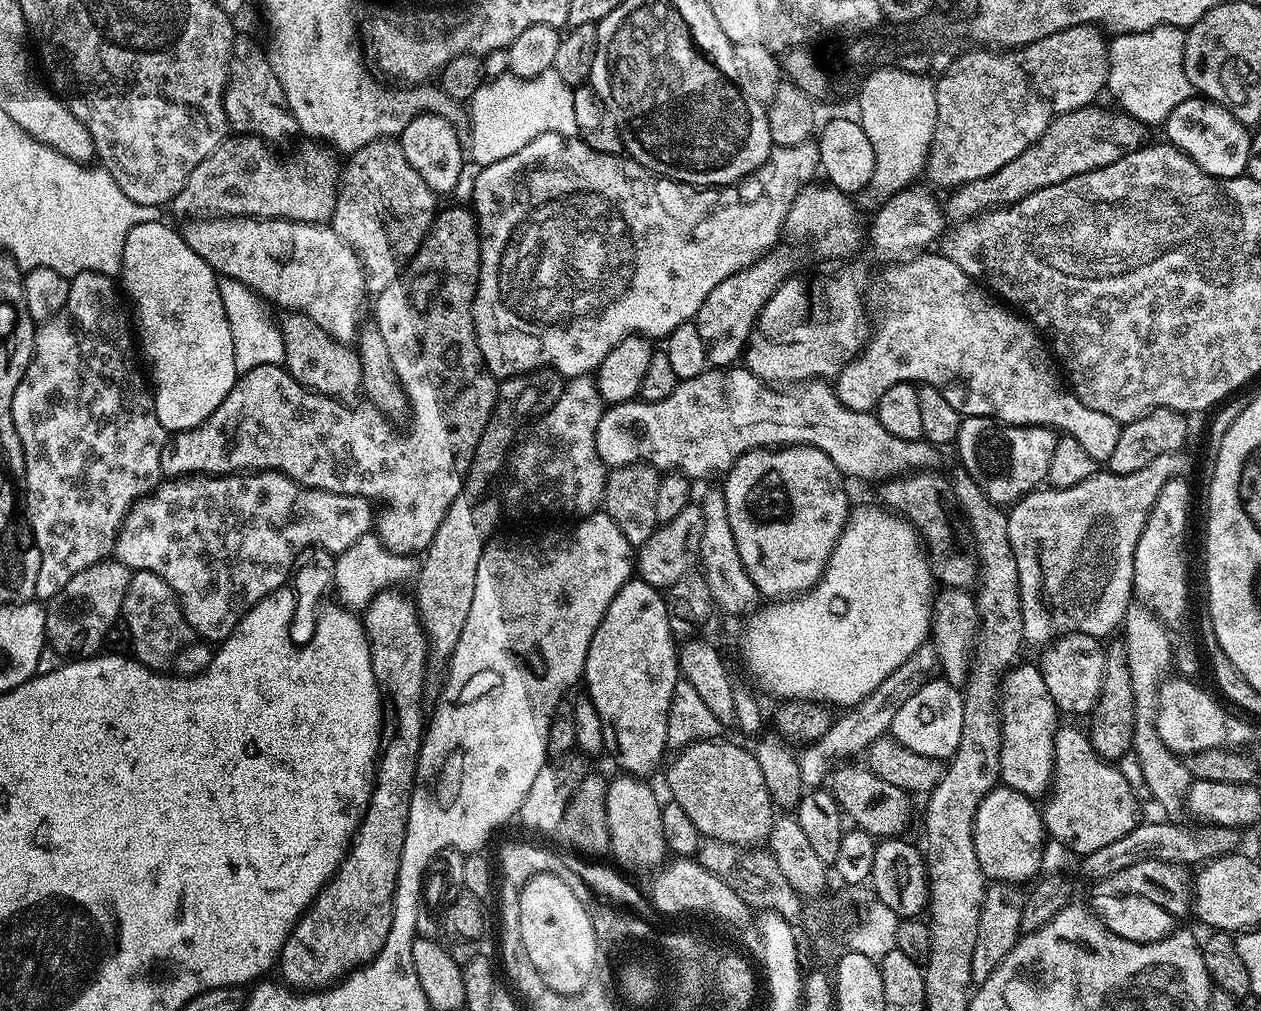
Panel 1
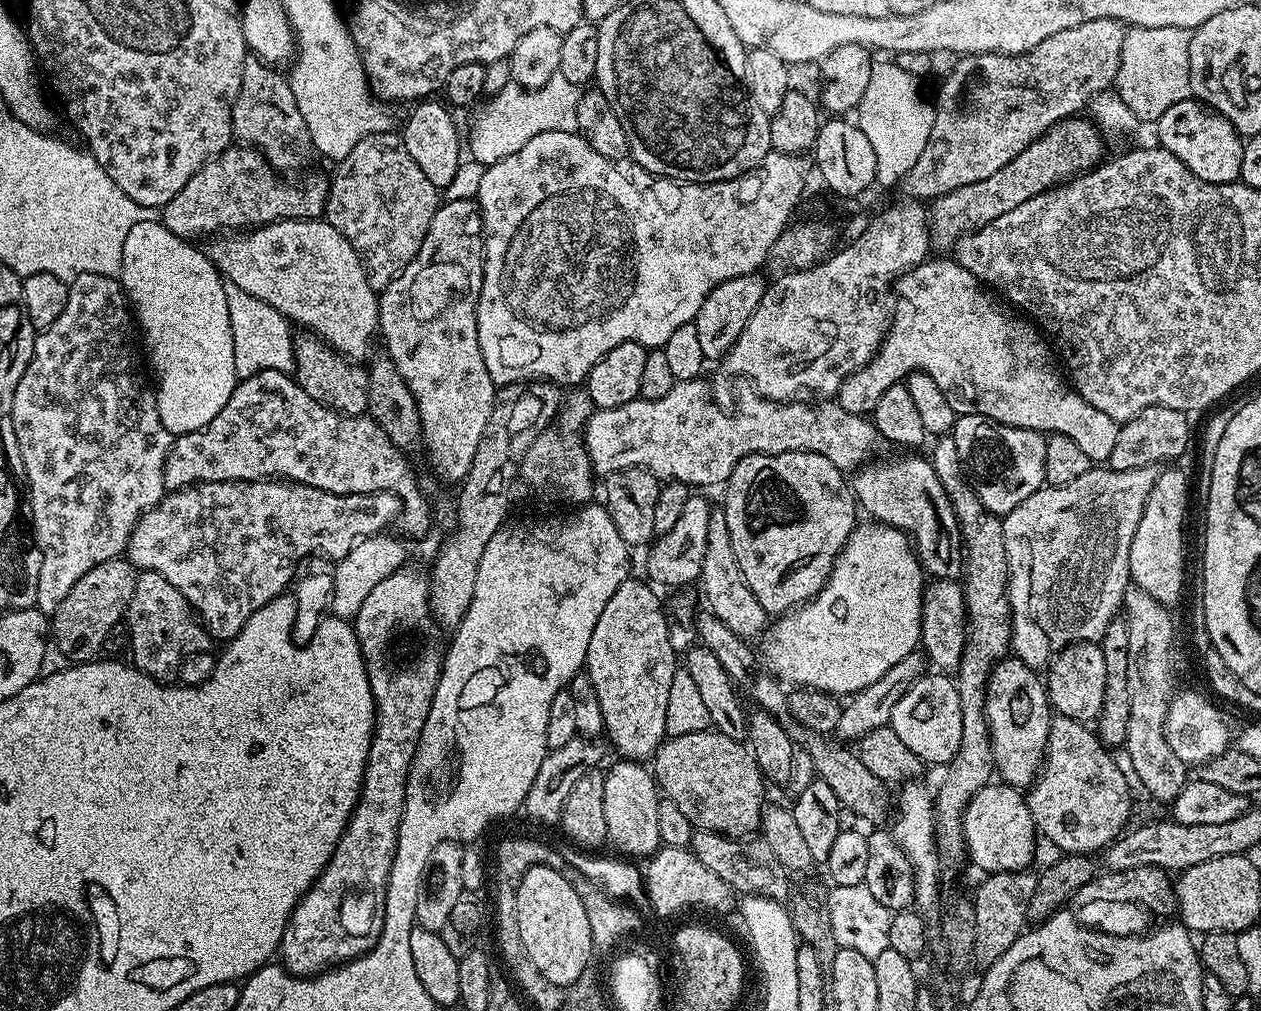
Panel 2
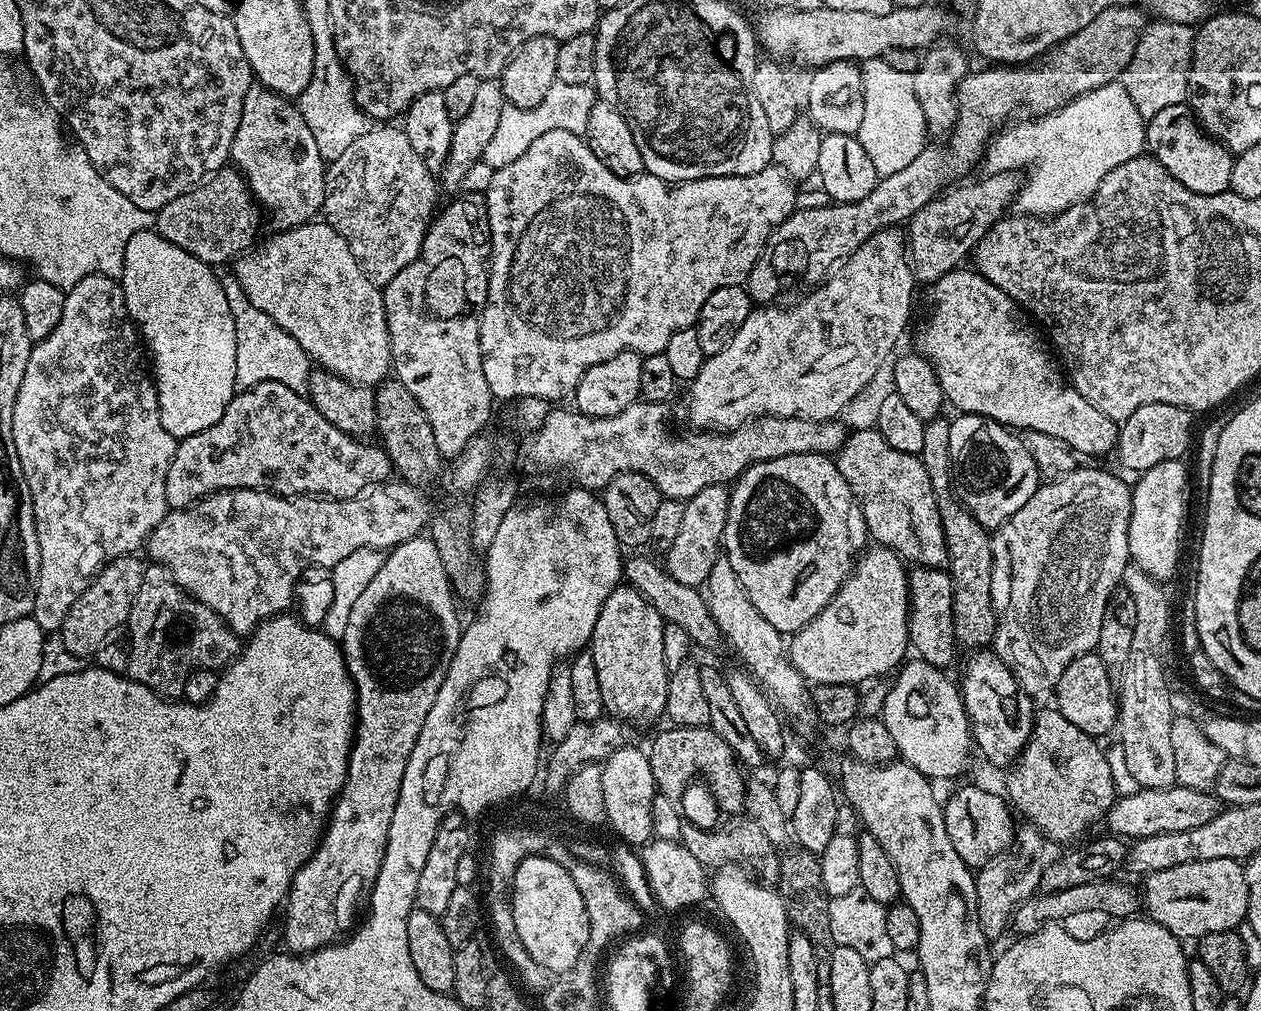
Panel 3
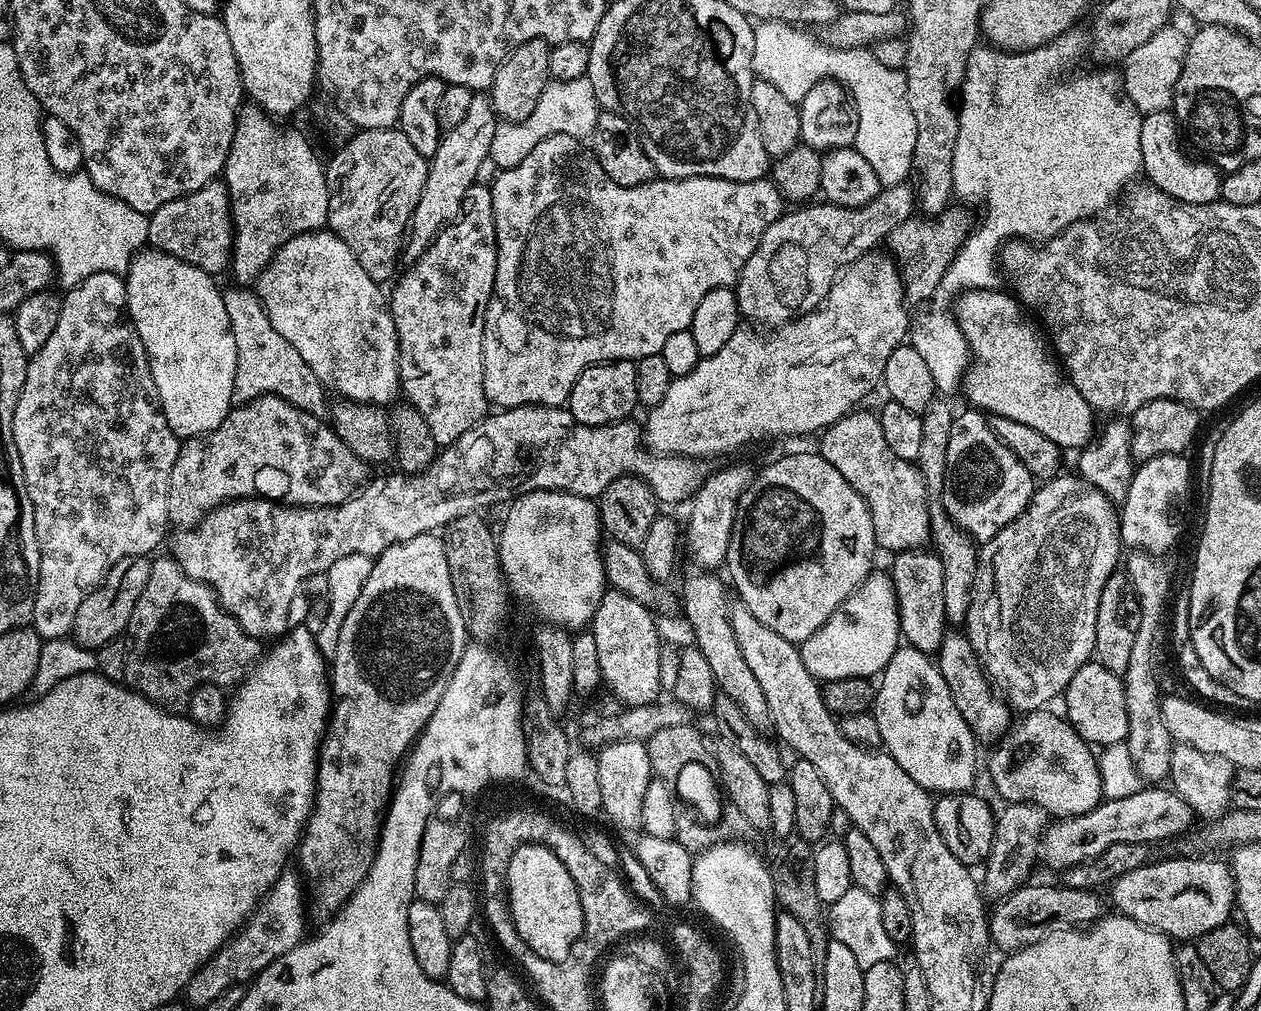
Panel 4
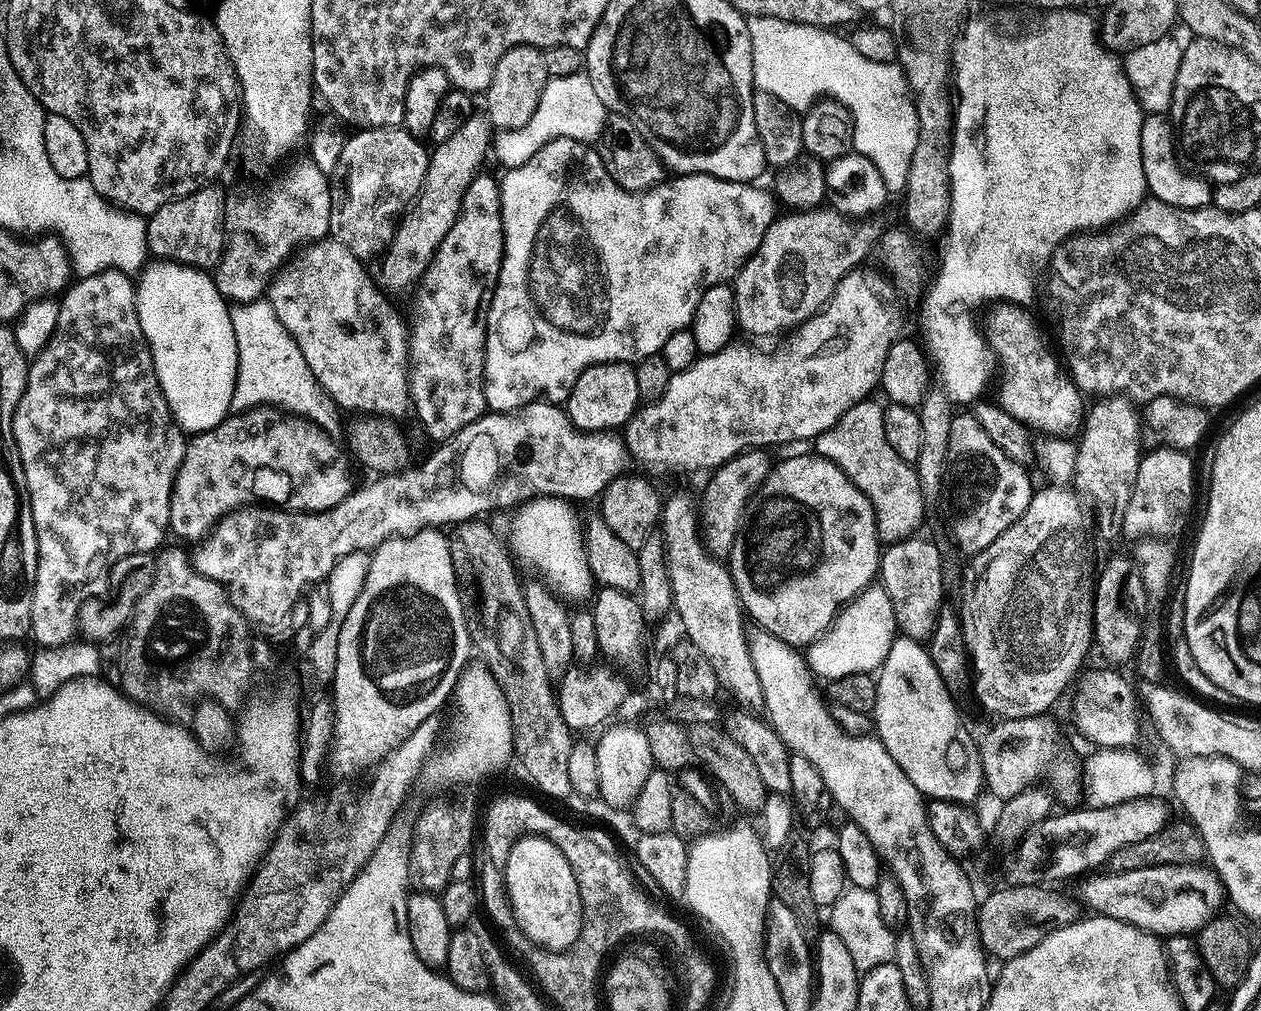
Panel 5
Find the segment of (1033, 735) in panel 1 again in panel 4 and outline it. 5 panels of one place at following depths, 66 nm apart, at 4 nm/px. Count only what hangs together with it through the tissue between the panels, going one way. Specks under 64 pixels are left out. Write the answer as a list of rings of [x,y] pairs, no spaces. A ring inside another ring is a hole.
[[[960,630],[945,632],[942,638],[942,646],[934,653],[934,663],[939,668],[942,678],[948,684],[950,694],[954,698],[954,706],[958,706],[964,721],[971,724],[972,731],[981,741],[999,741],[1009,731],[1010,725],[1013,723],[1013,713],[1007,703],[1001,702],[990,691],[989,685],[986,683],[984,665],[981,664],[979,656],[973,650],[967,635]]]

